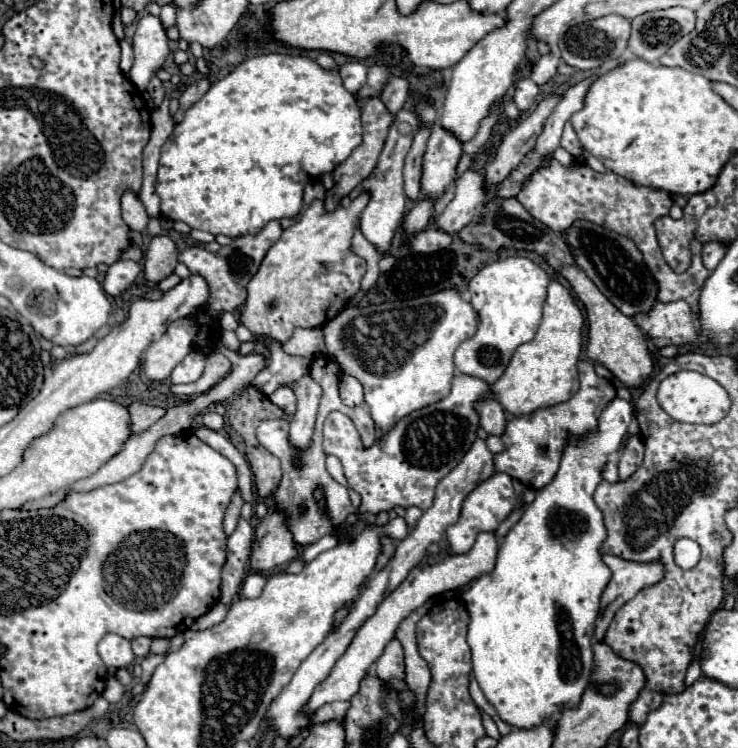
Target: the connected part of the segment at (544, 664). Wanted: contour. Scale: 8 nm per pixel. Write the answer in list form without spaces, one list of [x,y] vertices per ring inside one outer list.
[[[615,397],[601,413],[595,433],[587,435],[583,441],[569,441],[553,481],[537,491],[535,501],[503,537],[495,569],[477,577],[463,593],[463,603],[471,617],[467,643],[473,655],[473,675],[501,721],[511,727],[533,729],[559,711],[577,707],[591,681],[593,627],[599,615],[599,597],[611,577],[611,571],[603,565],[599,555],[599,545],[605,541],[607,533],[593,493],[601,481],[599,471],[607,463],[609,453],[621,449],[631,419],[631,401]]]

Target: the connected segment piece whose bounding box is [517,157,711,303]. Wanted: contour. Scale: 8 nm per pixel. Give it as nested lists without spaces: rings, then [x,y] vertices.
[[[551,157],[527,177],[523,189],[517,193],[517,199],[537,221],[545,223],[559,235],[565,235],[575,221],[591,221],[595,225],[603,225],[605,229],[633,239],[643,255],[643,263],[649,267],[653,279],[657,281],[657,299],[663,303],[693,297],[703,287],[705,279],[711,275],[711,271],[701,261],[703,245],[699,241],[693,251],[693,263],[685,273],[679,275],[671,271],[671,267],[663,261],[653,223],[657,217],[669,215],[669,209],[673,205],[671,195],[665,191],[633,185],[631,181],[613,171],[597,173],[587,163],[579,161],[571,161],[569,167],[563,167],[557,159]]]

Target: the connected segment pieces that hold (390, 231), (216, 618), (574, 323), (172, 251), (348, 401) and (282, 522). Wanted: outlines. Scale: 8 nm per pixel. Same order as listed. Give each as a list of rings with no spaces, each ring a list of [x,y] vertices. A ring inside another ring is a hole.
[[[401,109],[399,113],[395,113],[395,119],[391,123],[385,147],[379,155],[379,161],[377,161],[373,173],[361,185],[357,185],[349,195],[351,199],[355,199],[361,193],[369,193],[369,203],[361,213],[361,231],[375,245],[375,249],[379,253],[389,249],[391,239],[395,235],[395,229],[399,227],[403,213],[405,213],[405,199],[407,197],[403,191],[403,161],[411,149],[411,143],[413,143],[413,137],[417,131],[419,131],[419,119],[413,111]]]
[[[219,602],[215,607],[209,610],[203,617],[199,617],[199,621],[195,621],[195,625],[191,625],[191,629],[207,629],[211,625],[217,625],[219,621],[223,621],[227,614],[228,607]]]
[[[561,283],[549,285],[549,295],[543,307],[541,325],[533,341],[523,343],[515,349],[505,373],[491,385],[491,397],[513,415],[527,415],[535,409],[551,407],[569,401],[579,389],[577,361],[583,343],[583,315],[575,305],[571,293]]]
[[[153,237],[145,253],[145,279],[151,283],[159,283],[163,277],[171,275],[177,265],[177,255],[179,249],[171,237]]]
[[[343,375],[341,379],[341,385],[339,385],[339,391],[341,391],[341,399],[345,405],[349,407],[355,407],[355,405],[363,405],[363,385],[351,377],[351,375]]]
[[[277,509],[255,529],[251,567],[257,571],[275,571],[297,557],[299,549],[287,527],[287,517]]]

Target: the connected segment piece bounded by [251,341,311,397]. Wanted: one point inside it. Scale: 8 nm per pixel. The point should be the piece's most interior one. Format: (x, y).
(283, 369)

